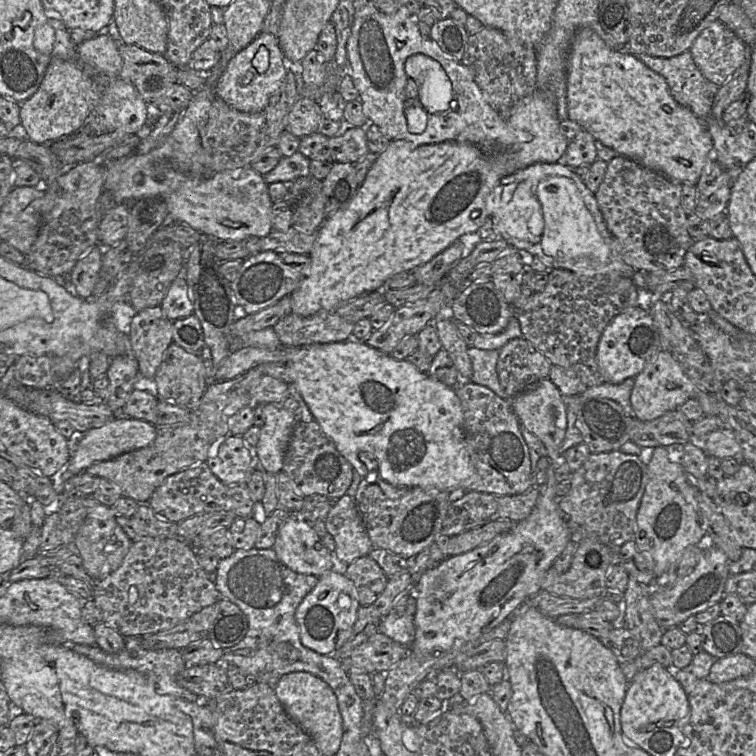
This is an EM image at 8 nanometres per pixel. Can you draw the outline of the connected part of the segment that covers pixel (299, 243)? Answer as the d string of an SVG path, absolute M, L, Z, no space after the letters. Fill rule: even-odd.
M291 226L286 231L272 230L267 236L260 238L259 249L309 255L316 237L317 232L304 234Z

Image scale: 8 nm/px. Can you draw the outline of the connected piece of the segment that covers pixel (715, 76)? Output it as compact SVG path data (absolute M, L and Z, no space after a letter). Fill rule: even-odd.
M717 19L698 35L689 51L705 78L721 86L746 61L749 49Z

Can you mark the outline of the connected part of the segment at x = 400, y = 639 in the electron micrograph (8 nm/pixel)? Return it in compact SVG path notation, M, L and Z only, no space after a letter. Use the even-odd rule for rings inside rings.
M410 596L405 613L403 615L399 615L395 611L391 611L388 615L384 616L381 619L379 623L378 632L388 636L392 640L409 648L409 646L412 644L415 638L415 626L414 626L415 612L416 612L416 599Z

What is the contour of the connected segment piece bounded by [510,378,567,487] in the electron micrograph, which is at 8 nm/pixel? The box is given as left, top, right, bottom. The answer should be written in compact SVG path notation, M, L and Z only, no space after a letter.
M549 378L542 379L534 386L517 394L510 400L511 408L521 426L538 437L548 451L550 467L547 468L546 487L556 487L555 469L558 468L559 447L565 437L567 428L565 397Z

